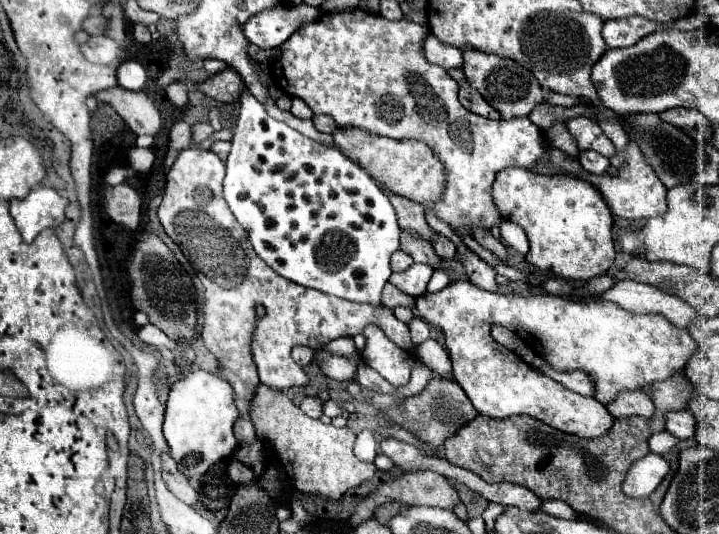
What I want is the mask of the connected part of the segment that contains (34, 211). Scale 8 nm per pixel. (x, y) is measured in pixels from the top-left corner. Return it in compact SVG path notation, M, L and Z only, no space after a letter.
M34 187L30 195L22 201L10 201L10 215L26 243L32 243L36 235L44 229L58 227L66 215L64 209L68 207L68 199L60 197L50 187Z

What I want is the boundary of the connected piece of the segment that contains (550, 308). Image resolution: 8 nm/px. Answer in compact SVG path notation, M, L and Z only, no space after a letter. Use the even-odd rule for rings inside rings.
M624 279L596 299L602 301L580 303L562 297L506 297L480 289L470 281L454 281L438 293L426 291L417 297L416 315L444 331L446 349L454 365L454 381L460 383L482 415L504 419L524 413L564 433L594 439L612 427L614 417L604 405L610 405L620 391L642 391L656 381L672 377L684 369L696 351L696 341L688 333L696 311L680 297L648 283ZM494 323L526 339L554 369L582 369L590 373L596 383L594 399L568 393L562 385L550 381L550 377L534 373L530 365L492 339L490 327Z

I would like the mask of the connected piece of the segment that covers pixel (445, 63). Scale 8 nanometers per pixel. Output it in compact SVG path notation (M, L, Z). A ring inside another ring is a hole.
M432 33L426 35L426 39L422 41L422 49L424 49L424 57L428 63L440 65L444 69L452 69L452 67L462 67L462 53L460 49L440 43Z

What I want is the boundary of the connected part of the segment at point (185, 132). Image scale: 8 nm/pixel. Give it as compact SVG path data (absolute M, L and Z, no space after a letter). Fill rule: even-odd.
M178 121L178 123L172 125L172 129L170 129L170 141L168 141L168 153L166 153L166 159L164 159L164 167L172 167L172 163L180 155L180 151L186 149L186 147L190 147L190 143L192 143L190 135L192 135L192 131L190 131L188 123Z

